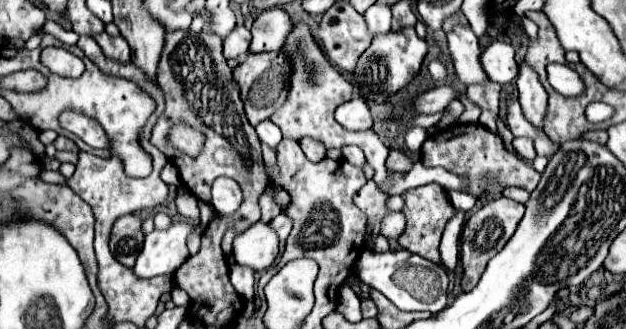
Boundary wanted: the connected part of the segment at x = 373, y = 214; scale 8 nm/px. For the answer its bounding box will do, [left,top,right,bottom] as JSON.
[355,179,391,249]

